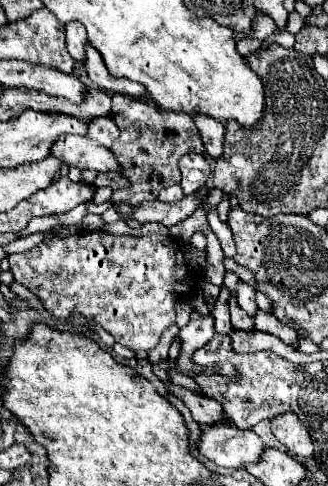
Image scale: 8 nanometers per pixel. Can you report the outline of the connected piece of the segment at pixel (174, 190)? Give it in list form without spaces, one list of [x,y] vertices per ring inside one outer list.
[[[172,185],[172,187],[166,187],[166,189],[162,189],[162,191],[160,191],[158,201],[168,203],[168,201],[178,201],[180,197],[184,197],[184,191],[182,191],[178,185]]]

